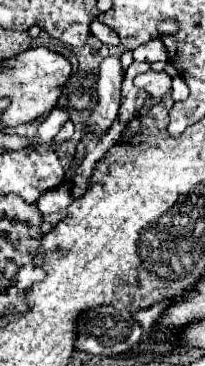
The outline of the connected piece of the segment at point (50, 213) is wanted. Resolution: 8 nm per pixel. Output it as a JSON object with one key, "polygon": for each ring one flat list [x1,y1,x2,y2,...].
{"polygon":[[65,178,65,182,57,186,57,190,45,190,45,194,41,194,37,206,43,214,43,226,41,226,43,234,47,234,59,220,65,218,69,202,73,202,69,178]]}

